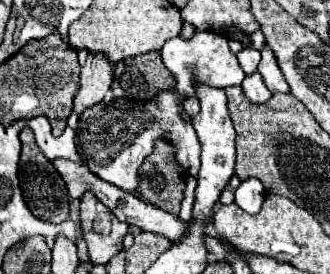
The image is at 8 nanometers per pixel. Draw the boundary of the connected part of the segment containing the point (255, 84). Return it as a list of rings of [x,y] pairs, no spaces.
[[[254,73],[254,77],[246,77],[242,81],[242,89],[244,89],[244,95],[248,97],[250,103],[260,105],[260,103],[266,103],[272,97],[272,93],[266,89],[260,73]]]

